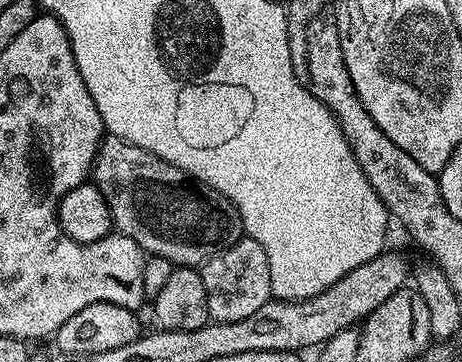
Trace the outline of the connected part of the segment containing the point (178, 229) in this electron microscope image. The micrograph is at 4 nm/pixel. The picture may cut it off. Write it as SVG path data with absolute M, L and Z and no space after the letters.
M103 137L98 157L94 160L92 181L100 188L104 200L108 200L117 233L131 238L147 255L167 258L175 267L201 267L207 258L214 257L220 250L232 248L232 244L244 236L240 212L223 194L216 192L216 188L119 138Z

